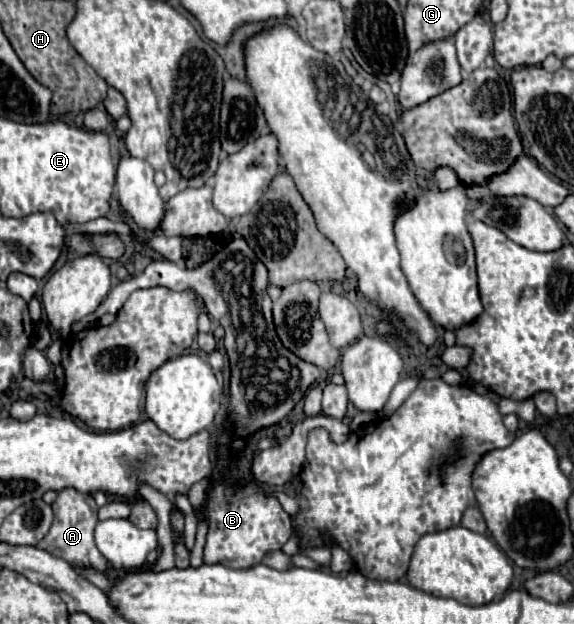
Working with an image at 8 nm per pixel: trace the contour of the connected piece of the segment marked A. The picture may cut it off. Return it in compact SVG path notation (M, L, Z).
M65 488L59 492L57 500L53 502L53 526L47 532L47 536L37 544L43 550L49 550L51 554L57 554L59 558L65 558L71 566L93 566L99 572L105 572L109 568L109 562L105 556L97 550L93 542L93 528L99 522L97 520L97 504L91 494L83 494L75 488Z

